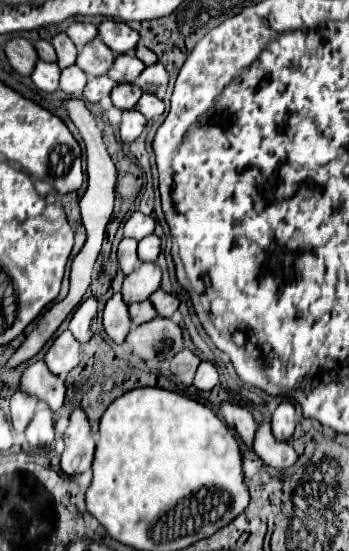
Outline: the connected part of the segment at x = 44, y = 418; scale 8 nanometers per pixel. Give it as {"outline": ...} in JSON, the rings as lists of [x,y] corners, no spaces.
{"outline":[[[42,408],[34,414],[30,426],[26,428],[26,438],[32,446],[46,446],[54,440],[54,422],[48,408]]]}

